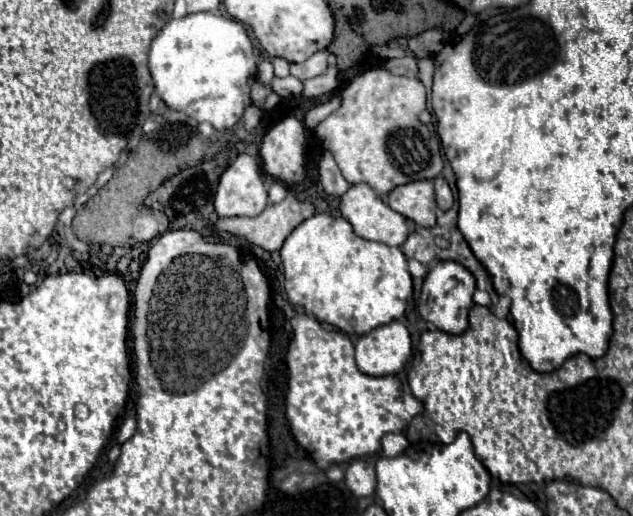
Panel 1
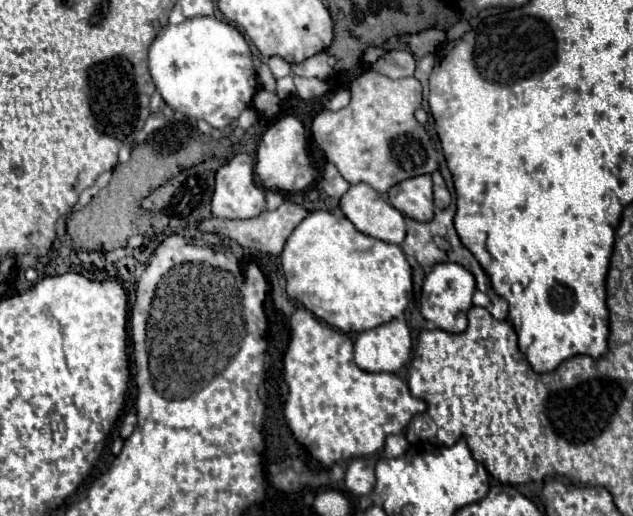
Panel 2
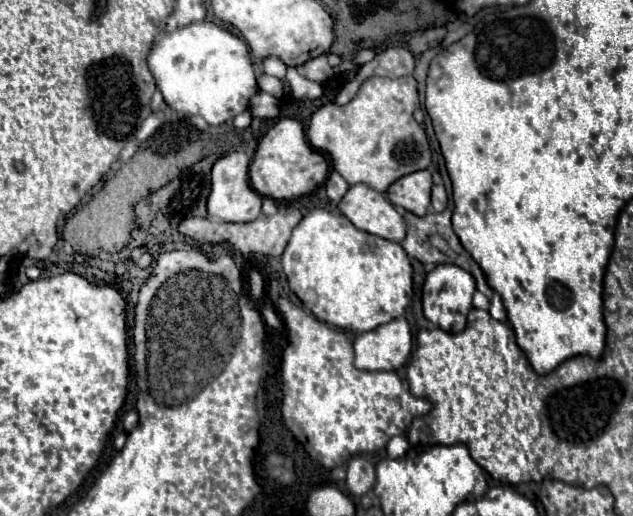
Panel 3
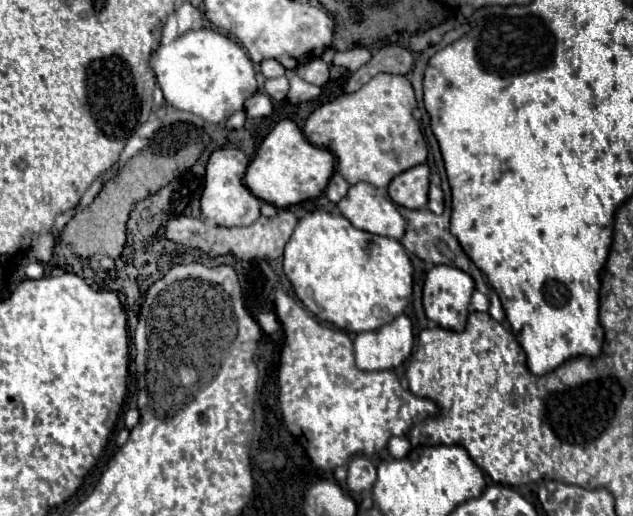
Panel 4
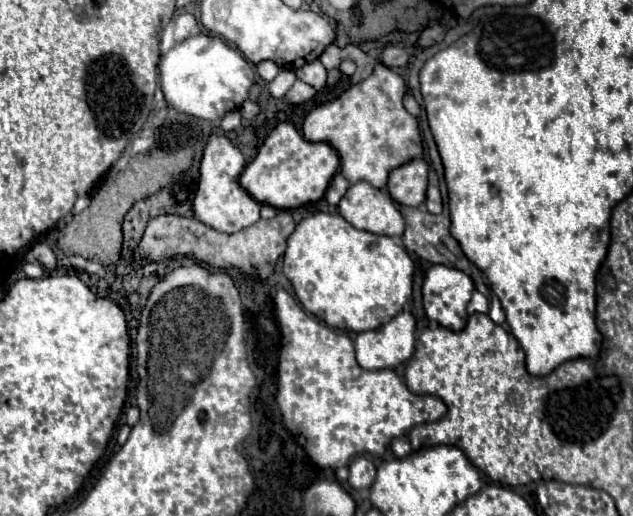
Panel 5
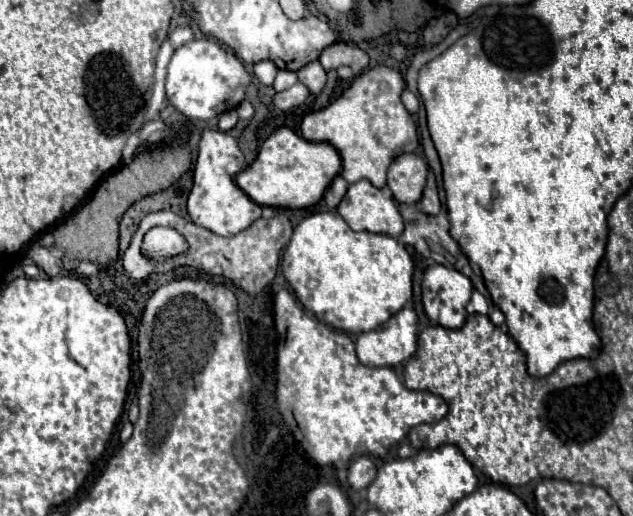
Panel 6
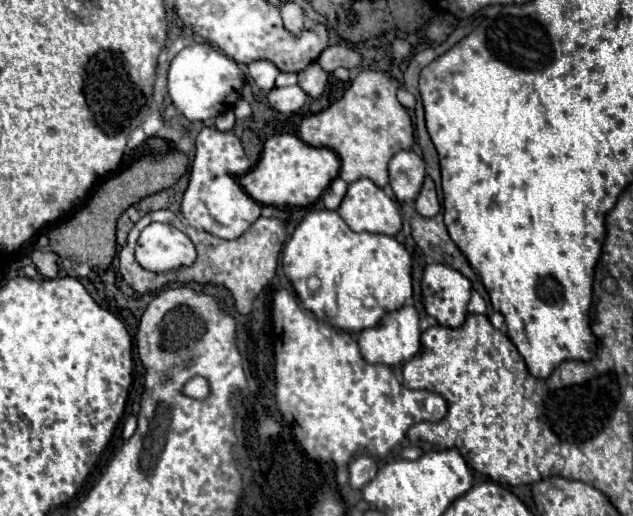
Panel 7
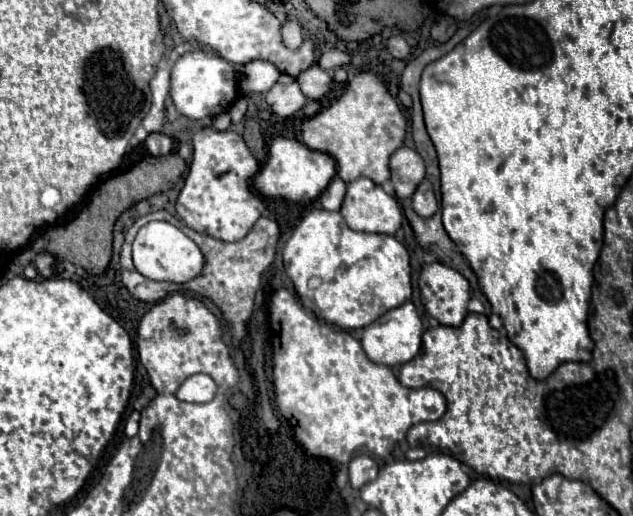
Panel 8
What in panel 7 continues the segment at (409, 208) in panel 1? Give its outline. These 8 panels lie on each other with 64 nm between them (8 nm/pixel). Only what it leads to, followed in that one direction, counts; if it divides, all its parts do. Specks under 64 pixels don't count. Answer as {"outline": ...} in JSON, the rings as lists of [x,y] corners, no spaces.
{"outline":[[[402,150],[392,156],[388,170],[390,186],[398,202],[414,200],[424,182],[424,160],[414,150]]]}

